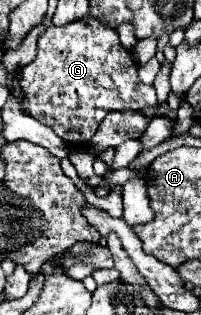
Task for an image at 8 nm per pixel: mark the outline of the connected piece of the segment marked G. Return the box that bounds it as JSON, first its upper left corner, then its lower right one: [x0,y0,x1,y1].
[19,16,157,146]

